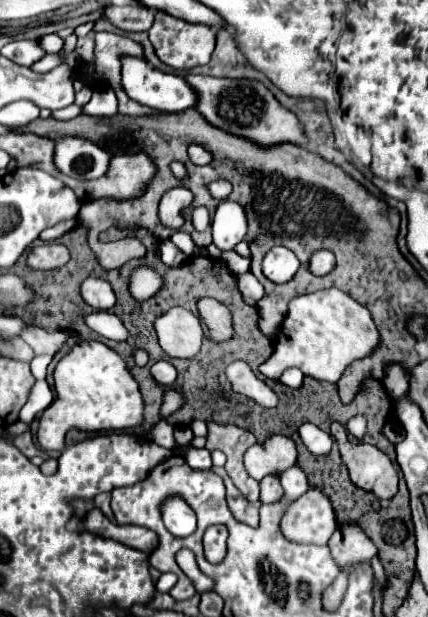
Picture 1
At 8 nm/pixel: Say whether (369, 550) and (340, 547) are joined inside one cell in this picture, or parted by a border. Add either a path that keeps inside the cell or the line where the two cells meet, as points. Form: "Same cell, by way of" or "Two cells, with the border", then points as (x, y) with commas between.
Same cell, by way of (354, 549)

